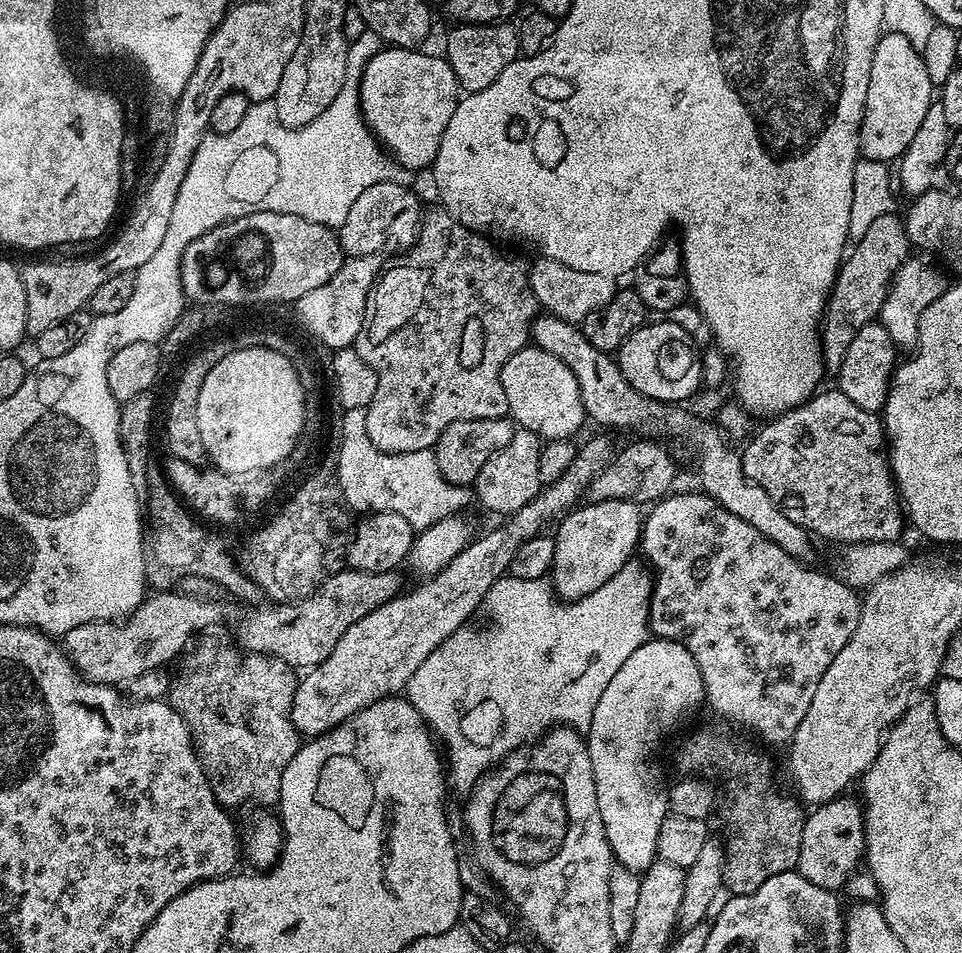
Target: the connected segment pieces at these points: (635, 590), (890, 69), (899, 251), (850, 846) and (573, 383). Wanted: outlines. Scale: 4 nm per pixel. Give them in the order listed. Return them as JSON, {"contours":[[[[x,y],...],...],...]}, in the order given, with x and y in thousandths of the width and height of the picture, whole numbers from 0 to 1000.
{"contours":[[[[655,590],[651,594],[647,594],[647,598],[642,598],[642,602],[638,602],[638,607],[634,607],[626,615],[622,615],[622,619],[609,623],[604,630],[598,632],[583,632],[576,627],[573,616],[565,609],[544,609],[537,604],[525,602],[509,614],[501,631],[502,637],[507,637],[508,648],[516,651],[511,655],[511,660],[508,663],[494,663],[493,660],[486,659],[488,657],[475,659],[446,686],[443,695],[439,695],[439,699],[435,699],[435,703],[430,703],[422,723],[422,732],[437,746],[437,751],[440,752],[442,760],[456,773],[459,781],[459,775],[462,775],[462,781],[466,784],[464,797],[468,803],[468,818],[469,822],[470,818],[474,822],[474,827],[479,833],[485,833],[495,826],[500,815],[512,805],[511,797],[519,799],[521,795],[535,790],[532,788],[552,770],[553,760],[561,760],[564,756],[572,754],[577,747],[579,761],[600,766],[611,765],[617,753],[617,741],[622,741],[622,732],[626,732],[626,726],[630,724],[630,720],[634,720],[634,711],[638,711],[638,707],[642,707],[647,695],[651,695],[651,690],[655,690],[655,686],[659,686],[659,682],[663,682],[663,678],[667,678],[670,672],[675,671],[680,609],[675,597],[669,596],[664,596],[661,590]]],[[[920,33],[906,54],[904,90],[900,94],[898,122],[894,125],[892,159],[897,167],[935,169],[950,141],[954,139],[963,115],[971,106],[969,80],[960,68],[957,51],[942,44],[938,36]]],[[[924,225],[909,231],[896,251],[885,257],[878,268],[861,321],[857,324],[854,337],[854,368],[857,385],[862,391],[869,392],[875,384],[880,364],[887,358],[892,346],[910,337],[915,329],[919,312],[923,310],[923,300],[927,297],[932,281],[945,272],[946,253],[944,241],[939,230],[931,225]]],[[[870,837],[845,847],[839,853],[834,871],[834,888],[827,911],[846,930],[870,934],[886,919],[890,906],[900,898],[898,884],[898,850],[893,843],[881,837]]],[[[556,363],[538,367],[522,384],[522,409],[526,409],[531,440],[540,448],[559,454],[567,463],[590,462],[609,445],[601,397],[588,380],[568,367]]]]}

